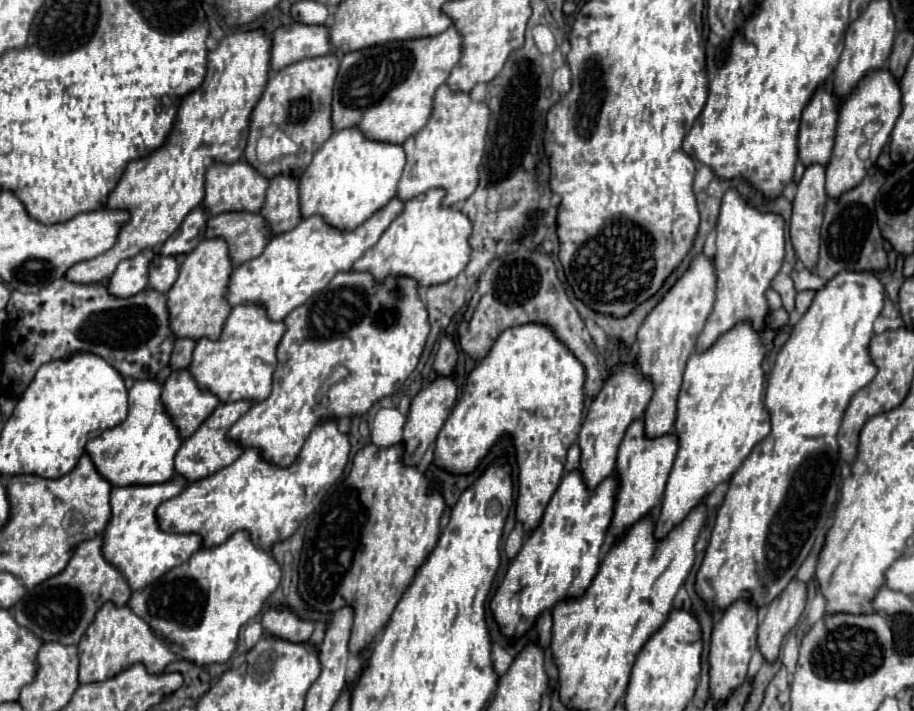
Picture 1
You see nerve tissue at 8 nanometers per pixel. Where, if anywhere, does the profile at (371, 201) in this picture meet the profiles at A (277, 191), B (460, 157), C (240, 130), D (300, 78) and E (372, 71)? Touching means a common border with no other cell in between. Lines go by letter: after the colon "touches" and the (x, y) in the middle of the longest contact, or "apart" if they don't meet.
A: touches (299, 198)
B: touches (403, 167)
C: apart
D: touches (315, 153)
E: touches (368, 135)

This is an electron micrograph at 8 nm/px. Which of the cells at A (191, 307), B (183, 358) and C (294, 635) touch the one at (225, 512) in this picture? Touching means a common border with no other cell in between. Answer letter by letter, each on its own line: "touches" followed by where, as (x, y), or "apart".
A: apart
B: apart
C: apart

